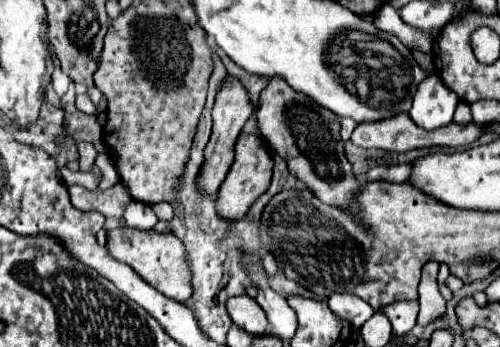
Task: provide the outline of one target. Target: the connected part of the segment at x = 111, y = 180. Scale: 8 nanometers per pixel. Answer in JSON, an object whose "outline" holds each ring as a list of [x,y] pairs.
{"outline":[[[98,154],[95,165],[100,169],[102,174],[102,180],[98,186],[99,190],[106,190],[112,185],[120,182],[119,175],[116,171],[113,160],[104,154]]]}

